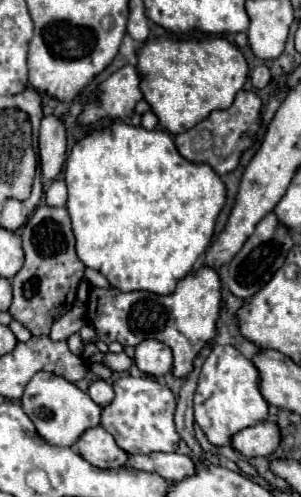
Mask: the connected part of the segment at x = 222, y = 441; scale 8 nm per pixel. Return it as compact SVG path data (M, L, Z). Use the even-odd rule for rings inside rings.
M214 346L206 358L194 394L194 420L212 446L230 444L230 436L268 418L268 402L260 392L258 368L234 346Z

